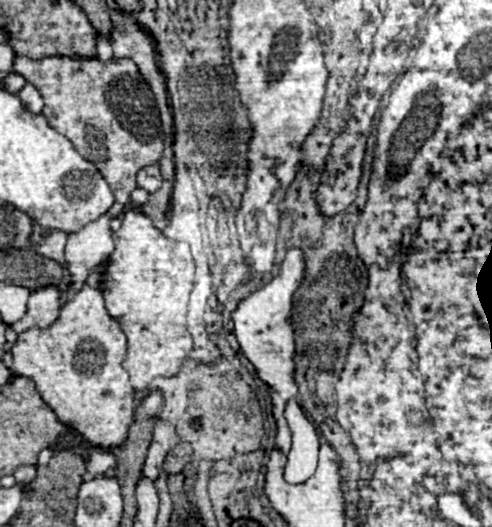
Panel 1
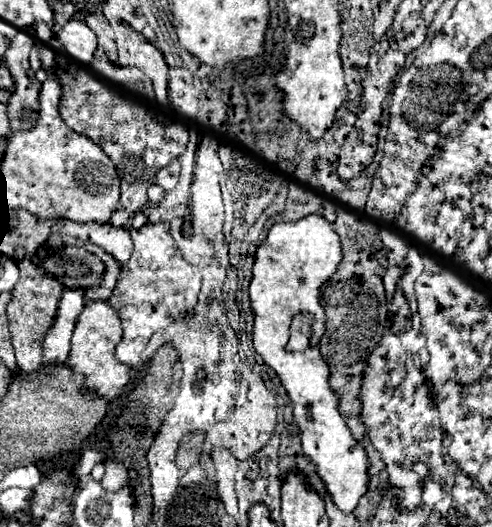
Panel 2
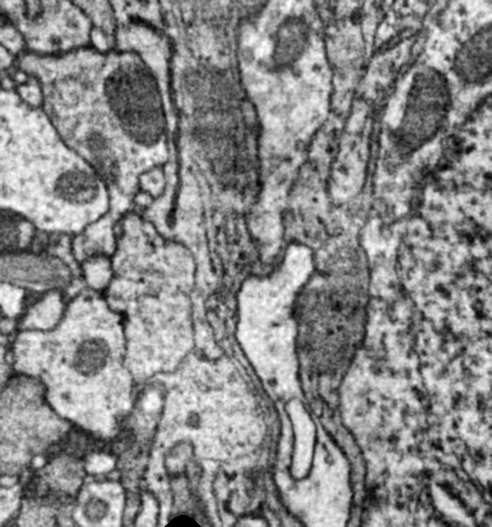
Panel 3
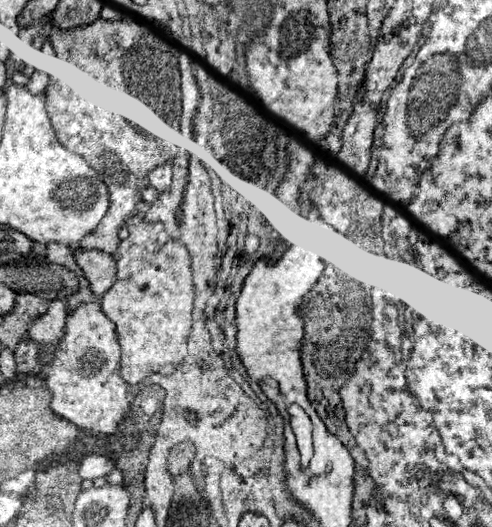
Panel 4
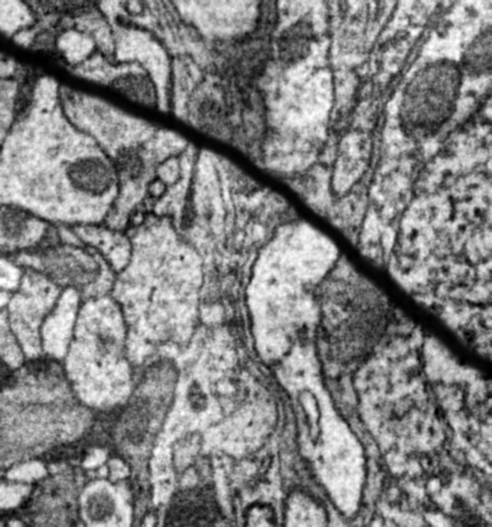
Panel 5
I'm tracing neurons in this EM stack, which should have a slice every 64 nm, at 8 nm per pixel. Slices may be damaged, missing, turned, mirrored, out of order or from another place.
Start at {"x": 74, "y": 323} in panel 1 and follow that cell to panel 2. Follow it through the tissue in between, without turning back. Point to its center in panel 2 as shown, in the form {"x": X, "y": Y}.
{"x": 98, "y": 332}

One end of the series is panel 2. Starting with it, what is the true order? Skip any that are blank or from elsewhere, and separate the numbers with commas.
2, 5, 4, 3, 1

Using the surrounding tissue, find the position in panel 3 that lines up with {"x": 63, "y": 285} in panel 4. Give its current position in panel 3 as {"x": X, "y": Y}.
{"x": 66, "y": 278}

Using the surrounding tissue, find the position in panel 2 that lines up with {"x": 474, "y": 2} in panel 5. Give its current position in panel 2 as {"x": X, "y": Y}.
{"x": 470, "y": 8}

